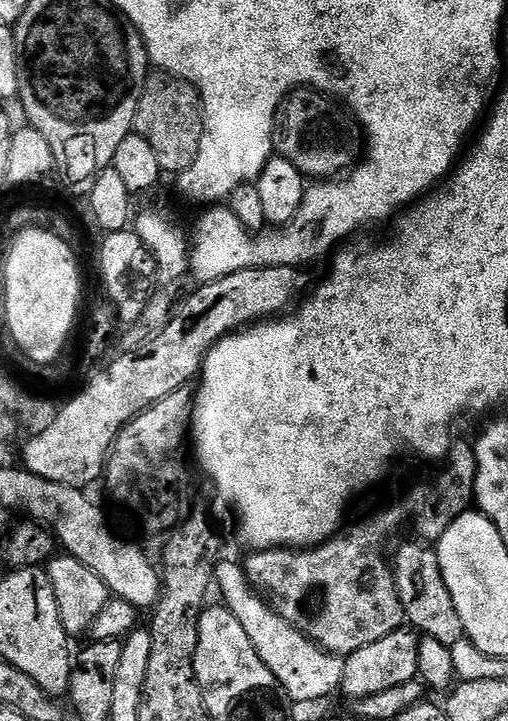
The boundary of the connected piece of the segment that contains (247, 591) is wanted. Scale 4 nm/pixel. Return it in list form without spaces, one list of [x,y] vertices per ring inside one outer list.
[[[219,559],[213,564],[213,581],[215,587],[220,588],[224,606],[245,627],[254,650],[270,668],[270,672],[278,678],[291,703],[316,702],[339,691],[344,669],[343,659],[317,647],[311,639],[273,611],[271,605],[252,587],[239,561],[236,563]]]

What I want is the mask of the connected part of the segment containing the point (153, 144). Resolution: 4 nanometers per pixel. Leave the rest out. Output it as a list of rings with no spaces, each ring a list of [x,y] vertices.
[[[149,75],[140,92],[134,132],[150,142],[150,147],[158,158],[161,173],[179,174],[194,166],[194,158],[198,158],[198,150],[204,137],[204,118],[196,87],[176,76]]]

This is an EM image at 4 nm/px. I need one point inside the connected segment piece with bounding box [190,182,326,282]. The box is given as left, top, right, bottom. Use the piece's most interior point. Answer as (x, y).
(221, 246)

